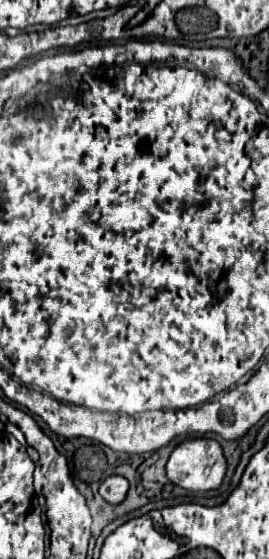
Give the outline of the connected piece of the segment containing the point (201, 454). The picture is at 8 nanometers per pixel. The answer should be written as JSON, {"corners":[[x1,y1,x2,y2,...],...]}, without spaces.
{"corners":[[186,439,166,463,168,479,190,491,216,489,226,473,226,457,216,439]]}

